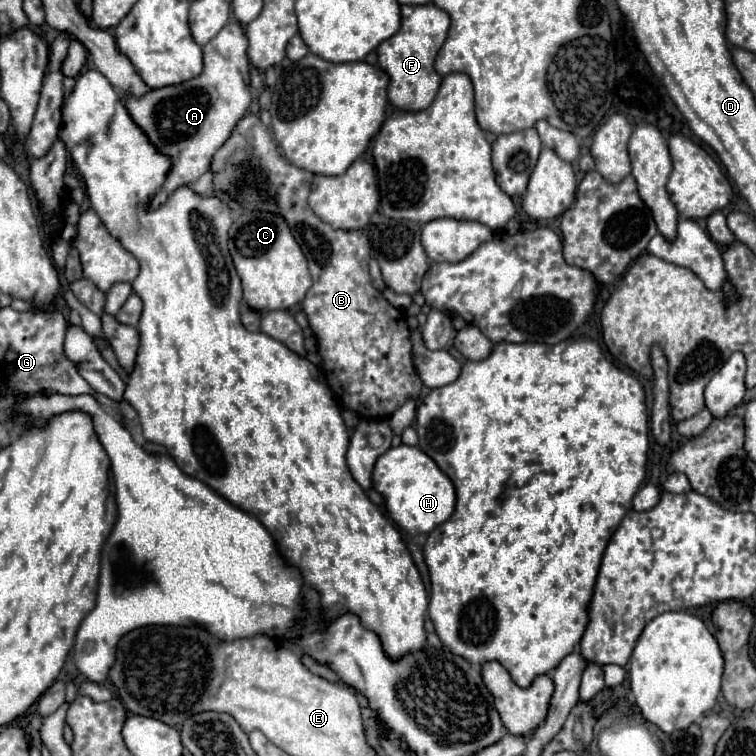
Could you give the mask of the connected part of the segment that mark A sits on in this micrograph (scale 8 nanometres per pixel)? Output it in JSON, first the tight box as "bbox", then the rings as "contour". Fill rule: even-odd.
{"bbox":[125,23,251,207],"contour":[[[239,23],[225,25],[207,45],[203,45],[205,69],[199,77],[173,87],[153,89],[143,97],[125,97],[133,121],[147,133],[149,141],[173,159],[173,169],[163,189],[151,199],[157,207],[165,203],[171,191],[181,185],[193,185],[211,165],[215,151],[231,137],[235,125],[245,117],[251,105],[247,35]]]}

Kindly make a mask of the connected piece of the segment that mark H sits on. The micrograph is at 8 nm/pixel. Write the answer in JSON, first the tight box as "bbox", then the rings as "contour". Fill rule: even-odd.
{"bbox":[373,445,455,535],"contour":[[[399,445],[383,453],[373,471],[373,487],[385,499],[391,519],[409,535],[429,533],[447,521],[455,509],[455,487],[451,479],[417,445]]]}

